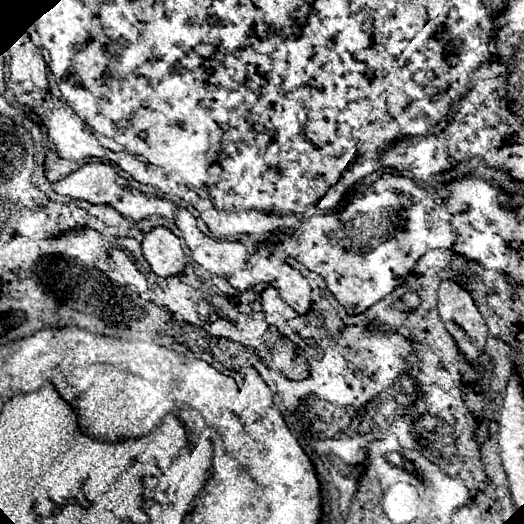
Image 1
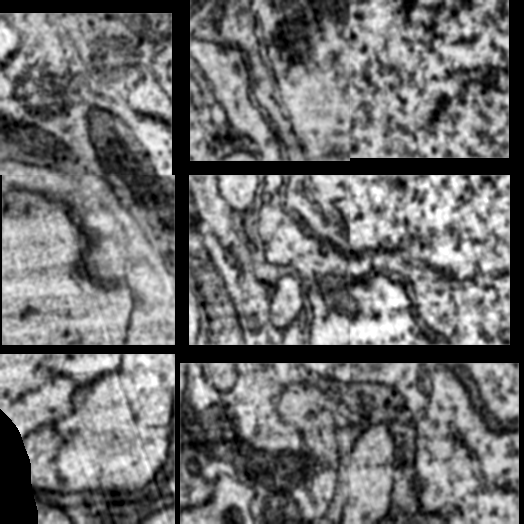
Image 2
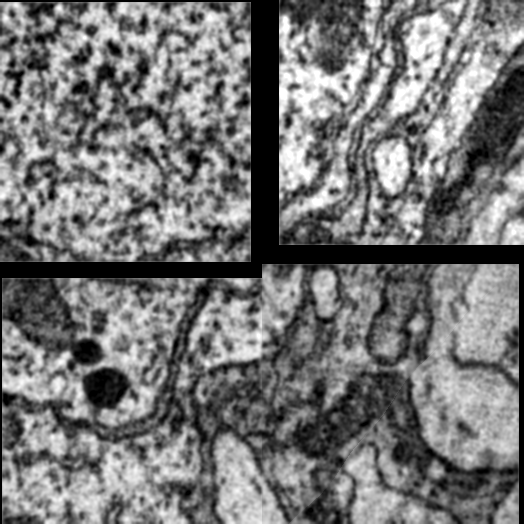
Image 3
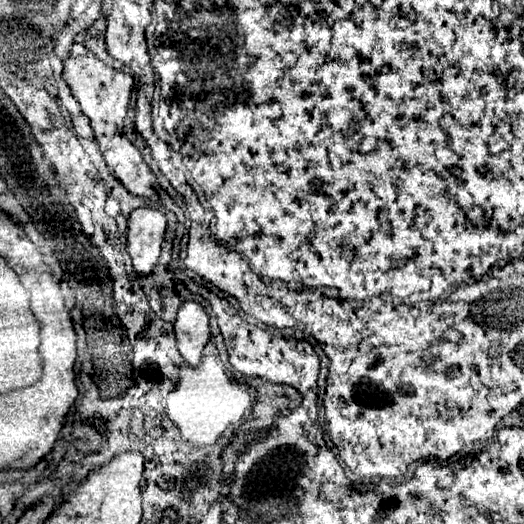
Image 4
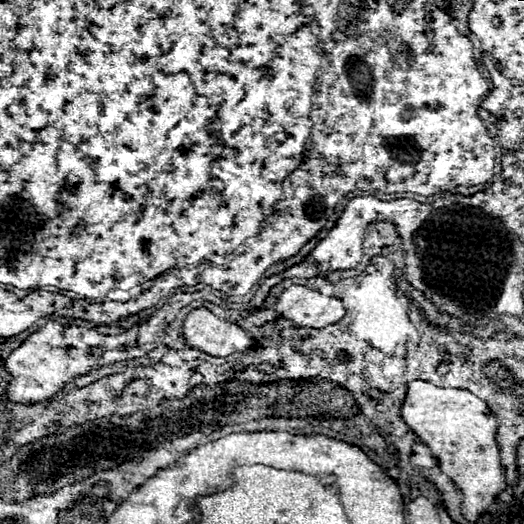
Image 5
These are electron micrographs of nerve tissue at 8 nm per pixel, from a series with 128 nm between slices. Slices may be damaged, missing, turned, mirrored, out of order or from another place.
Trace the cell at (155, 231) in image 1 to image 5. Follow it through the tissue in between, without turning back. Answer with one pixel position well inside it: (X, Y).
(214, 335)

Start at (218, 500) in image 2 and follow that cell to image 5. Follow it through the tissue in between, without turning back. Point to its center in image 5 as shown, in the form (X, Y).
(454, 422)

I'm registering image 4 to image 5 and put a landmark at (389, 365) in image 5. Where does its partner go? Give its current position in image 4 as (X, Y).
(148, 418)

